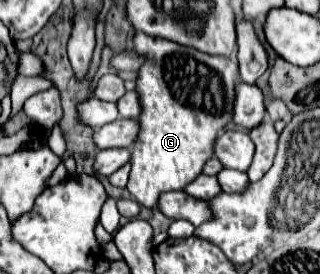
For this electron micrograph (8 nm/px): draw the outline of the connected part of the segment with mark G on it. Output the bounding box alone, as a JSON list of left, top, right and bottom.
[128,32,238,208]

